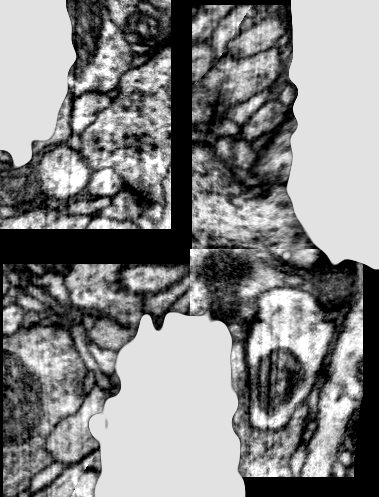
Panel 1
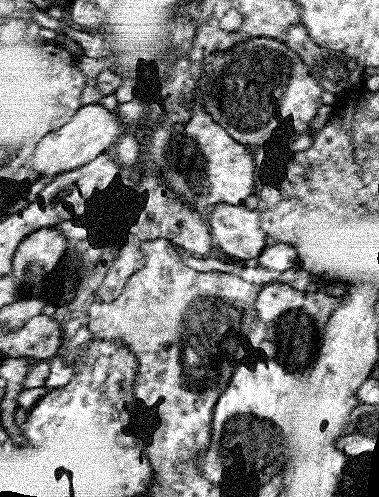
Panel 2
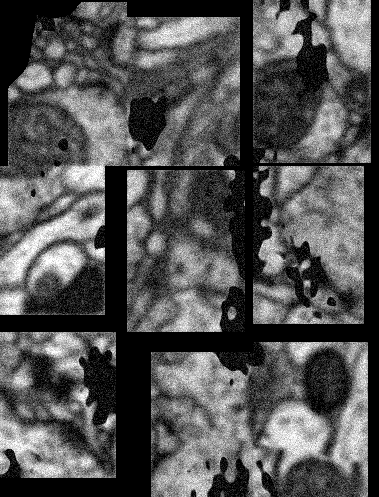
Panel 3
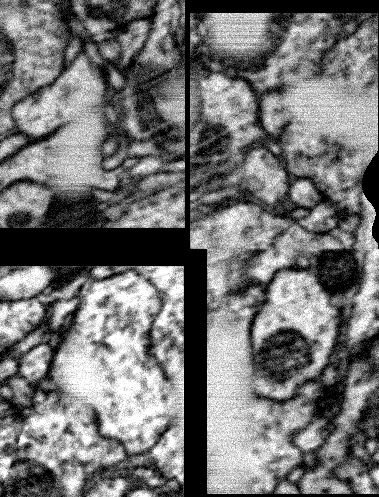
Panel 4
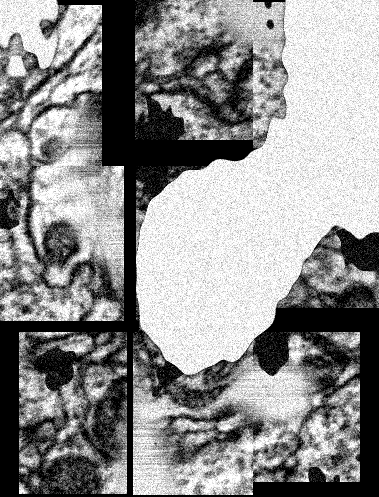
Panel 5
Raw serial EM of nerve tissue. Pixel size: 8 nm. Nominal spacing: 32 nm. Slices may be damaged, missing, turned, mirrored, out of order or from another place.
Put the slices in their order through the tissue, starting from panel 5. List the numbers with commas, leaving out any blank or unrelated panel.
5, 4, 1, 3, 2

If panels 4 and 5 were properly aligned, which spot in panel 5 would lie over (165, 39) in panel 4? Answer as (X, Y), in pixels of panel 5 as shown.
(77, 432)

